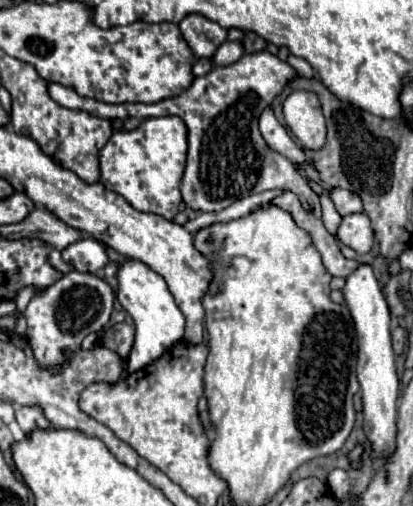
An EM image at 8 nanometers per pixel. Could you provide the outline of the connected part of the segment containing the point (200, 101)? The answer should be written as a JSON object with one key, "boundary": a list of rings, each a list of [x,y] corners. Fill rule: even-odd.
{"boundary":[[[261,51],[245,53],[239,61],[225,67],[213,67],[207,75],[195,77],[191,87],[185,89],[179,97],[163,99],[151,105],[105,105],[97,99],[81,97],[75,89],[69,89],[65,85],[49,85],[49,95],[67,109],[81,109],[101,119],[147,119],[163,115],[181,117],[187,125],[189,135],[181,195],[185,205],[195,211],[219,213],[243,197],[261,193],[265,189],[285,187],[297,193],[303,209],[309,209],[309,213],[321,219],[319,195],[305,183],[305,179],[297,173],[295,165],[287,157],[279,155],[265,143],[257,125],[263,109],[271,105],[271,101],[295,75],[295,69],[285,61],[279,61],[269,51]]]}

